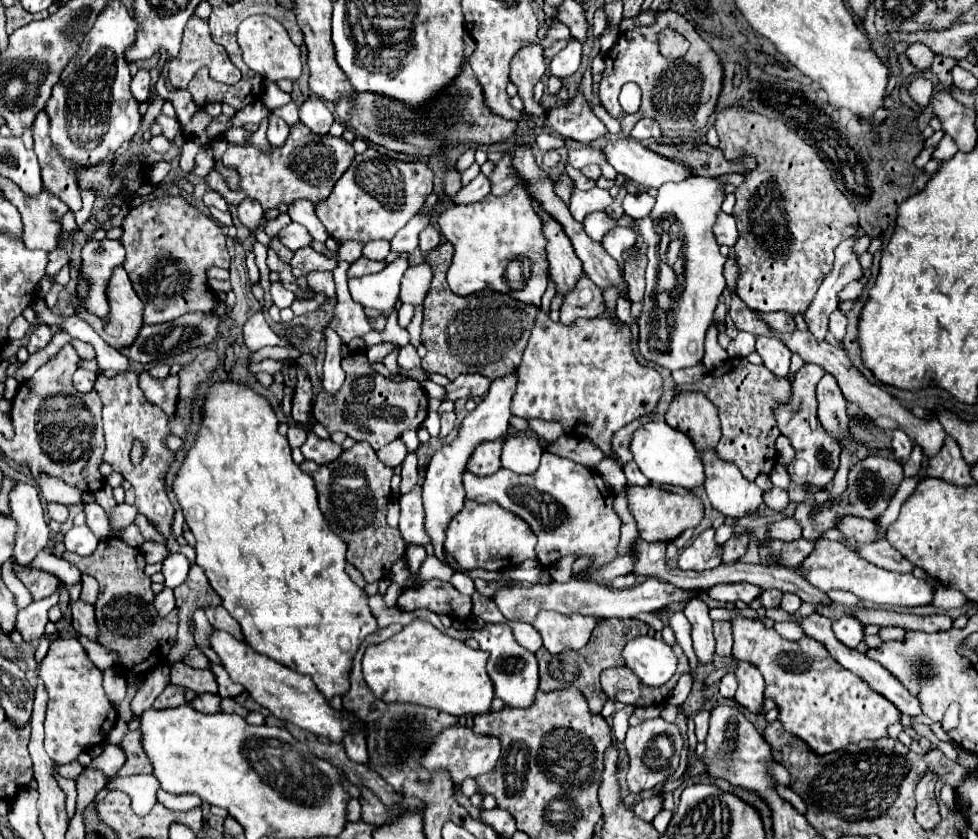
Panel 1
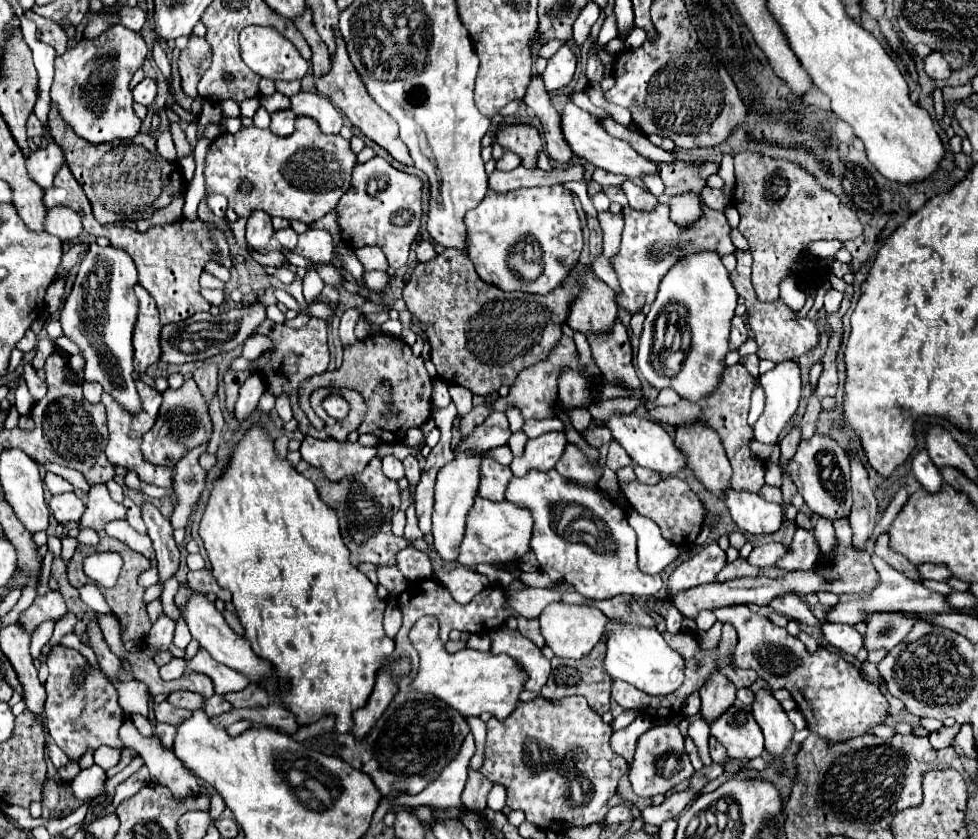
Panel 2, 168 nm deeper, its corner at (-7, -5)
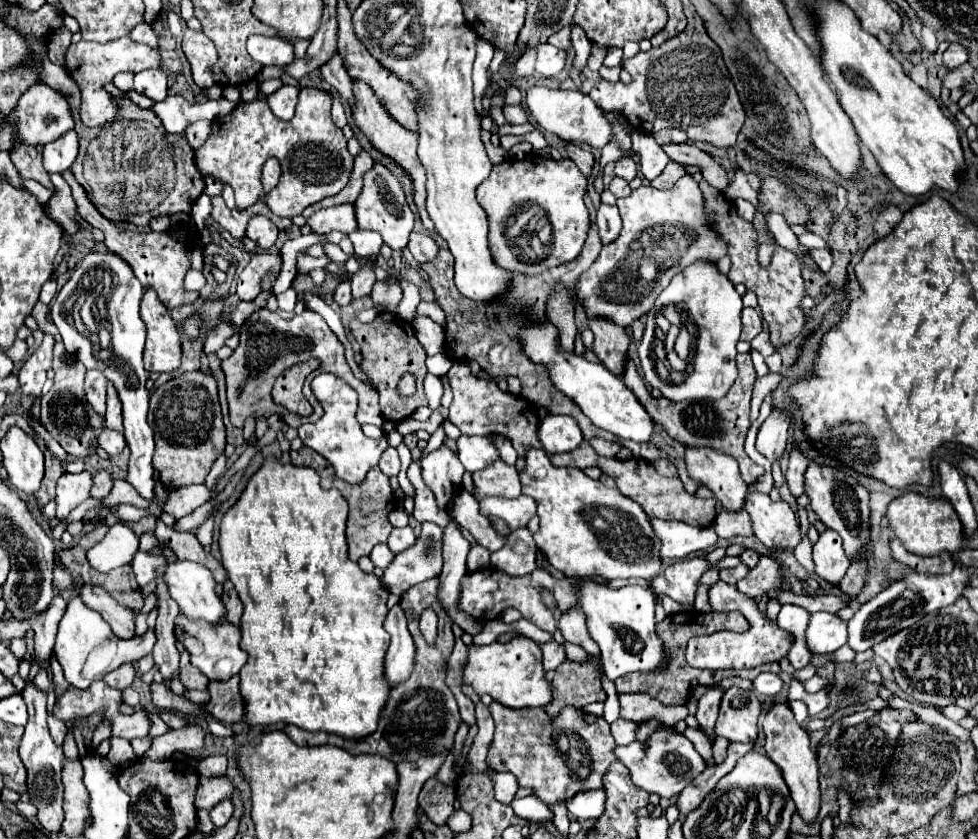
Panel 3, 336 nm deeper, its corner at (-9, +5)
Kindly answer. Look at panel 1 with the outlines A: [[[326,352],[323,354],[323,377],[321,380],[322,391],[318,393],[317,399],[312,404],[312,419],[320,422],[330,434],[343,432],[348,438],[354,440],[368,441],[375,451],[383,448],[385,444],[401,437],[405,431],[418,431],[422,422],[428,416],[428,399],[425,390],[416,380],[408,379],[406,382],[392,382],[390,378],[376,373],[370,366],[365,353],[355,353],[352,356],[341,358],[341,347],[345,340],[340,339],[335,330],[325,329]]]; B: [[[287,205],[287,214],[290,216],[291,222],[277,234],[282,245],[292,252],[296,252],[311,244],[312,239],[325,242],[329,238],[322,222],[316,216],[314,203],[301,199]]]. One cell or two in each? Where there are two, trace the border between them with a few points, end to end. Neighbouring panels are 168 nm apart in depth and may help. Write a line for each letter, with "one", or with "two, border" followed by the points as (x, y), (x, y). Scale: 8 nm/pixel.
A: two, border (343, 358), (340, 367), (344, 379), (339, 389), (334, 395), (322, 390)
B: two, border (291, 222), (296, 221), (299, 223), (312, 238)

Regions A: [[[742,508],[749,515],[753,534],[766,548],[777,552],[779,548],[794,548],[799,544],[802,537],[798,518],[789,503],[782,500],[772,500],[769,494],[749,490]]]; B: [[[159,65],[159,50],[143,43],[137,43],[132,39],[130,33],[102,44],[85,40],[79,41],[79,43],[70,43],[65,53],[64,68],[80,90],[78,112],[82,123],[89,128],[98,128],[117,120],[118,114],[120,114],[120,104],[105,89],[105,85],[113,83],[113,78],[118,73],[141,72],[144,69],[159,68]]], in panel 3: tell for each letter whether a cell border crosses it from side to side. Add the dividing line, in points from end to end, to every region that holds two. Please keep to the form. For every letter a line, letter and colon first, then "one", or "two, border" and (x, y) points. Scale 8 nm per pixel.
A: one
B: one

